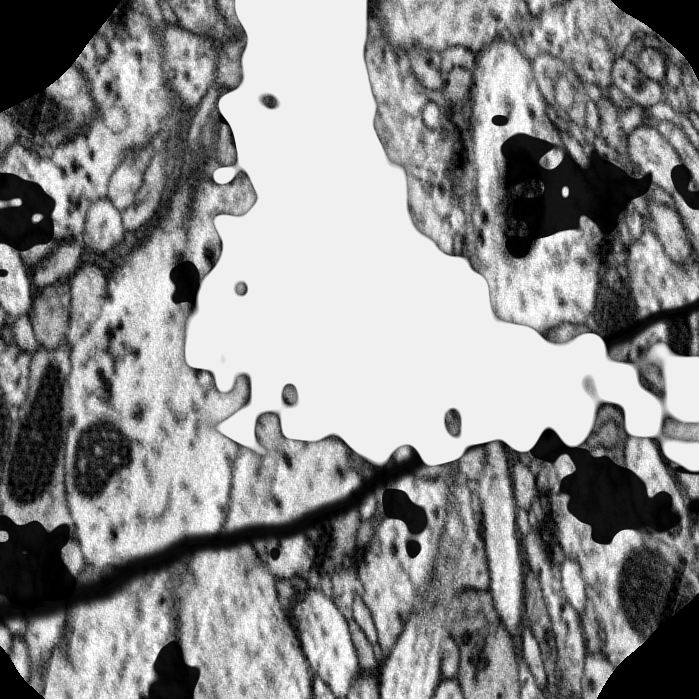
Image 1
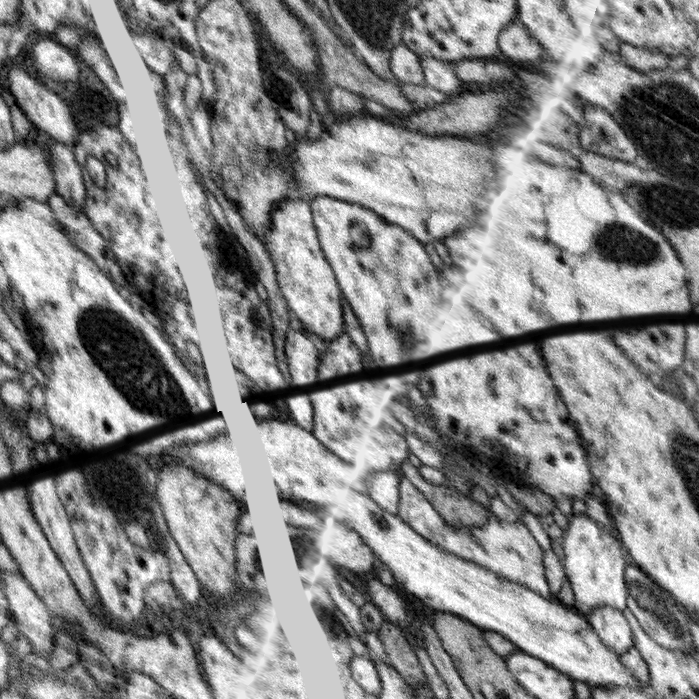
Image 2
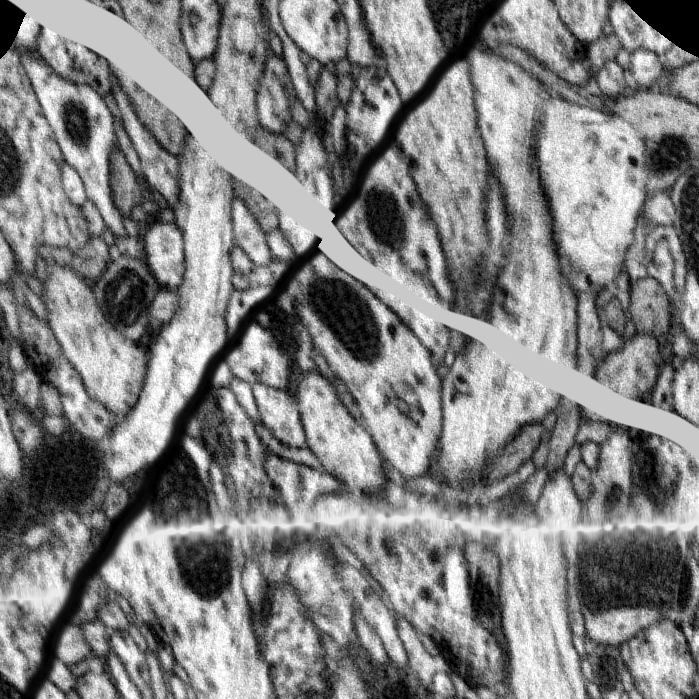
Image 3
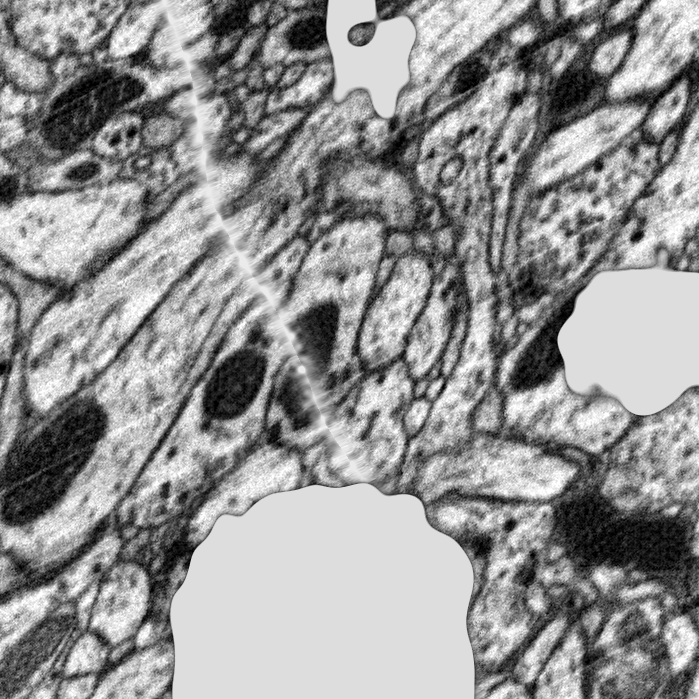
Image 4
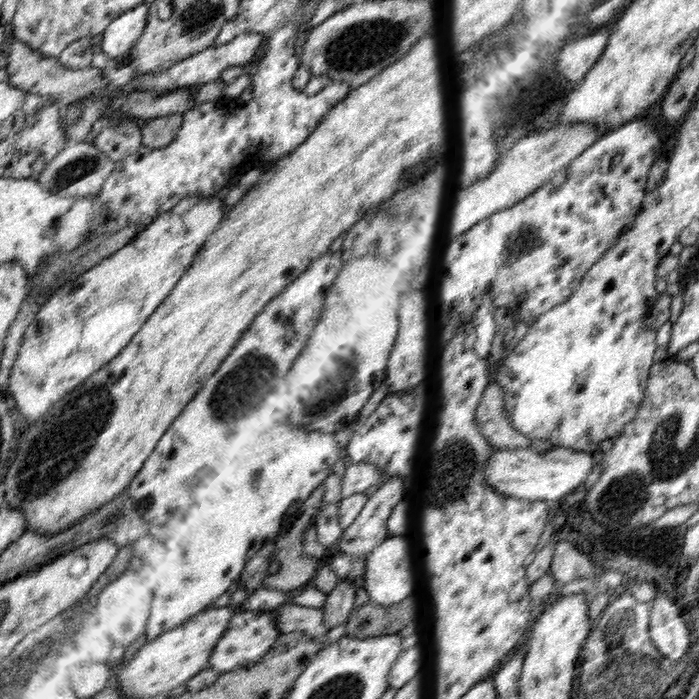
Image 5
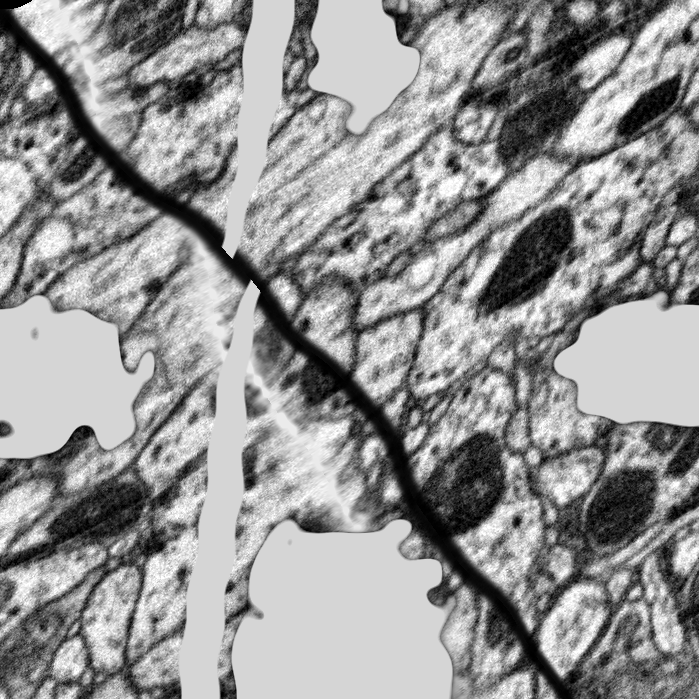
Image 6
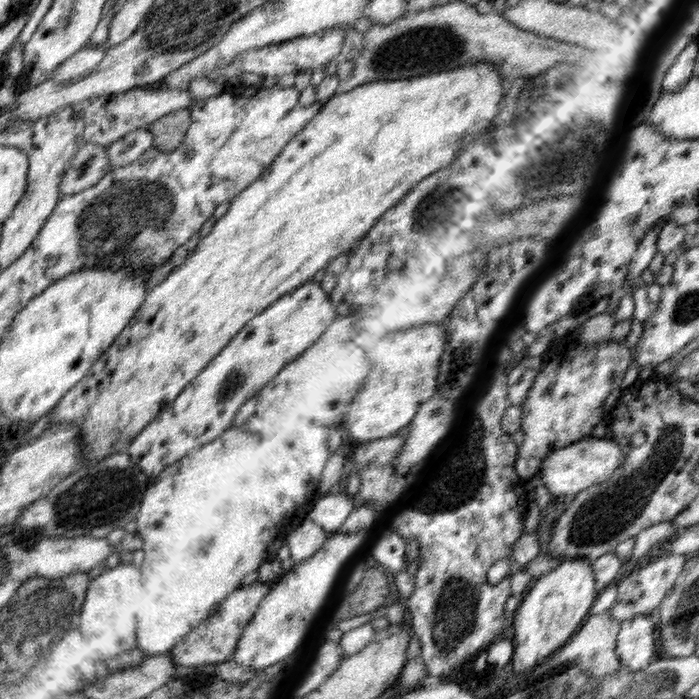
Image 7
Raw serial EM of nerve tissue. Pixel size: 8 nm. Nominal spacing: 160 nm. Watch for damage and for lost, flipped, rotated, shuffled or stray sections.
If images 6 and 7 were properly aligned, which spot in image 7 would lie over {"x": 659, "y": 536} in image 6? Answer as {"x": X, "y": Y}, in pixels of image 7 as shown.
{"x": 642, "y": 545}

